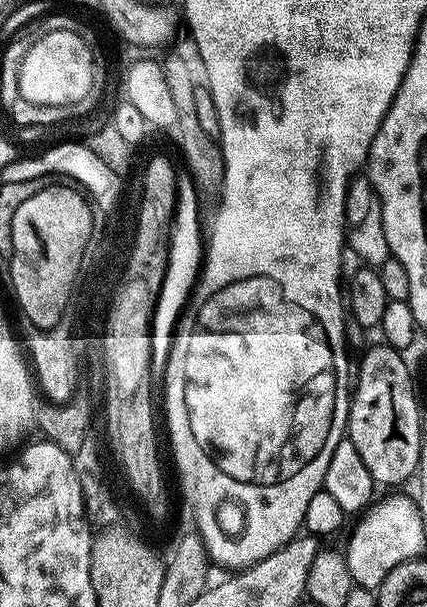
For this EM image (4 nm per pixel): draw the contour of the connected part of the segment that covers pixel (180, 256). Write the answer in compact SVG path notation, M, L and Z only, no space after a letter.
M178 169L175 175L176 212L173 219L170 252L167 257L165 280L159 293L152 321L150 372L148 379L152 385L162 385L166 381L168 352L171 349L173 329L184 309L188 298L196 285L200 268L205 256L205 248L201 244L201 230L199 228L199 206L197 204L197 184L189 170Z

